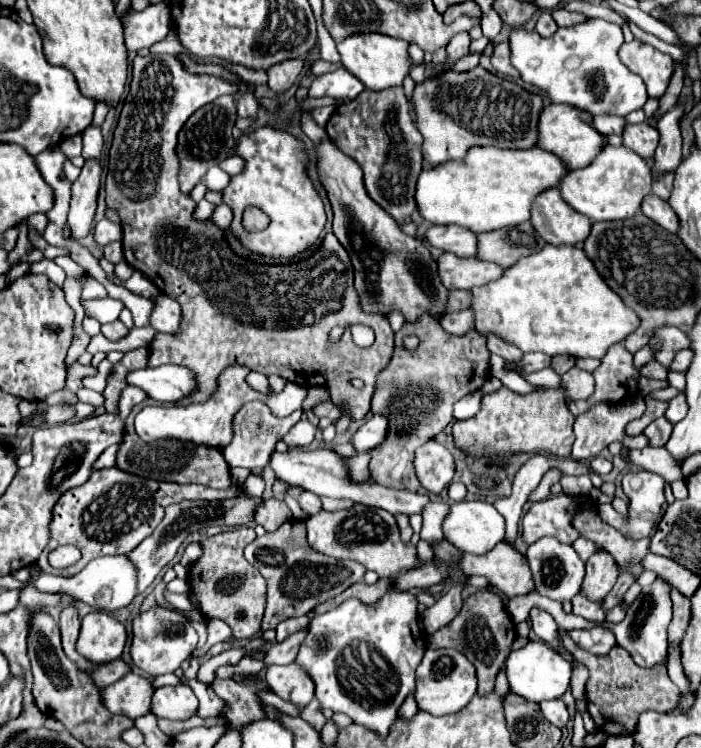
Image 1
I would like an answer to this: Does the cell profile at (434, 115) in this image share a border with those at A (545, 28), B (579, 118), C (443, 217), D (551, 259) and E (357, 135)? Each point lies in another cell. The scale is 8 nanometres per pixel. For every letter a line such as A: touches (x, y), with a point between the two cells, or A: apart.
A: apart
B: touches (537, 125)
C: touches (480, 145)
D: apart
E: touches (418, 131)

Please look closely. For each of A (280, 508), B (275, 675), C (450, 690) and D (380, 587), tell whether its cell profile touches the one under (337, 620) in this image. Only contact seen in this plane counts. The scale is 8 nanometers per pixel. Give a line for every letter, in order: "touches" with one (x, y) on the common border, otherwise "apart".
A: apart
B: touches (309, 674)
C: touches (416, 668)
D: touches (363, 601)

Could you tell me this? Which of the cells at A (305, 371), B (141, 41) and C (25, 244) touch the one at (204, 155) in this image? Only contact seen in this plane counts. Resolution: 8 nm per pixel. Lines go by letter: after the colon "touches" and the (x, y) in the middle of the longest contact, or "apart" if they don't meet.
A: touches (177, 140)
B: apart
C: apart

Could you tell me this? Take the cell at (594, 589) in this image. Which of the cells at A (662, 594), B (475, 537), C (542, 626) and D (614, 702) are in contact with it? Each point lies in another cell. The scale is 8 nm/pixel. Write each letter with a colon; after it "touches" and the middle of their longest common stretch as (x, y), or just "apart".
A: apart
B: apart
C: apart
D: apart

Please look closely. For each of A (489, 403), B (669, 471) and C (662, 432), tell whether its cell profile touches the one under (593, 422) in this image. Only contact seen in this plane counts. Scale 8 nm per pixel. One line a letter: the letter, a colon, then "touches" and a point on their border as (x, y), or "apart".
A: touches (574, 437)
B: touches (637, 448)
C: touches (647, 438)

